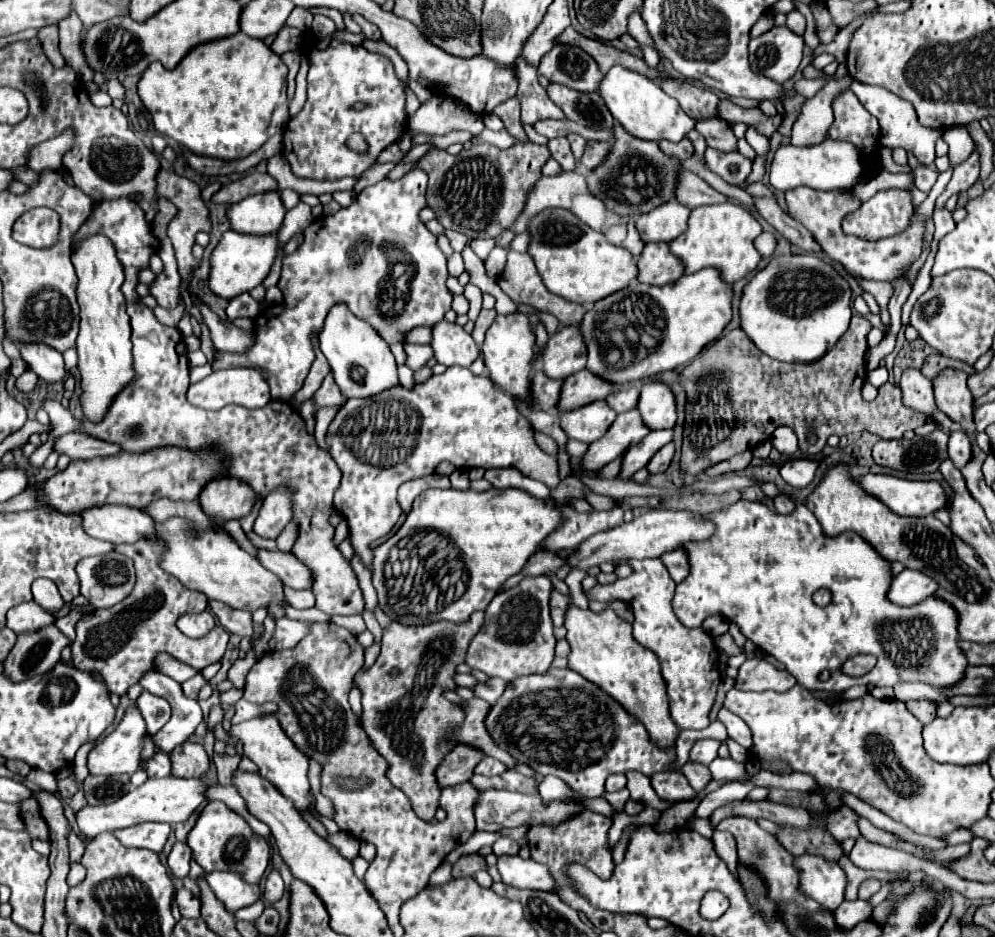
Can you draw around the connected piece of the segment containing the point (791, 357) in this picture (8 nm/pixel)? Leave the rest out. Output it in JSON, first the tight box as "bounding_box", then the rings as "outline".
{"bounding_box":[739,255,851,363],"outline":[[[779,255],[745,285],[739,315],[741,329],[771,359],[809,363],[823,357],[847,331],[851,321],[851,289],[831,263],[819,255]]]}

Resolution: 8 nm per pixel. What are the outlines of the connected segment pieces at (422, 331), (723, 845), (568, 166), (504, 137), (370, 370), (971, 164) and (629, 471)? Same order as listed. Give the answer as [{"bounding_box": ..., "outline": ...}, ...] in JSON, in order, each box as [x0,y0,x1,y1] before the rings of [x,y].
[{"bounding_box":[405,327,431,343],"outline":[[[419,327],[413,329],[409,335],[405,335],[405,343],[429,343],[431,341],[431,329],[429,327]]]},{"bounding_box":[711,831,739,877],"outline":[[[713,831],[711,841],[713,841],[713,845],[715,845],[717,855],[727,863],[729,871],[733,873],[733,877],[739,877],[739,875],[737,875],[739,861],[737,861],[737,849],[735,849],[735,839],[733,839],[733,835],[721,833],[721,831]]]},{"bounding_box":[547,137,575,171],"outline":[[[565,137],[551,139],[547,143],[547,147],[551,151],[551,157],[561,165],[563,171],[571,171],[575,168],[575,158],[571,151],[570,143]]]},{"bounding_box":[471,129,515,147],"outline":[[[506,129],[499,131],[483,131],[481,135],[474,136],[471,139],[472,144],[491,143],[497,147],[511,147],[515,143],[515,139],[509,135]]]},{"bounding_box":[319,303,399,399],"outline":[[[335,303],[335,307],[327,313],[325,325],[319,333],[319,341],[321,341],[321,351],[333,369],[335,381],[347,399],[371,397],[399,383],[397,363],[389,351],[389,345],[383,343],[383,339],[379,339],[379,333],[371,325],[351,315],[345,303]]]},{"bounding_box":[937,151,979,207],"outline":[[[973,151],[973,155],[971,155],[967,161],[963,161],[959,167],[955,167],[953,177],[951,177],[947,189],[945,189],[945,191],[939,195],[939,199],[937,199],[937,205],[943,207],[945,201],[947,201],[953,193],[967,191],[967,189],[977,181],[977,177],[979,177],[979,153]]]},{"bounding_box":[619,429,673,479],"outline":[[[667,429],[667,431],[651,431],[647,437],[643,437],[643,441],[639,441],[637,445],[629,447],[627,453],[623,455],[623,467],[619,471],[619,477],[621,479],[631,479],[635,471],[643,469],[649,459],[663,447],[671,441],[673,437],[673,431]]]}]

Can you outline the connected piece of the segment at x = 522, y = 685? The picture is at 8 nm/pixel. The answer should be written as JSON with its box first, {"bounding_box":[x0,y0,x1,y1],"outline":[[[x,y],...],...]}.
{"bounding_box":[487,669,676,797],"outline":[[[551,669],[543,675],[527,675],[513,679],[503,697],[491,707],[487,715],[487,729],[491,737],[501,745],[501,749],[509,751],[517,761],[527,763],[533,771],[539,771],[543,775],[561,777],[585,797],[603,797],[605,779],[611,773],[627,773],[635,769],[645,775],[651,775],[657,771],[665,771],[676,760],[674,747],[660,749],[651,743],[641,722],[633,719],[615,699],[611,699],[607,693],[603,693],[599,687],[595,687],[571,669]]]}

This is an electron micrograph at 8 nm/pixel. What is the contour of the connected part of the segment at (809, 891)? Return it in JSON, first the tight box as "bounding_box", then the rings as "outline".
{"bounding_box":[795,855,845,911],"outline":[[[801,855],[795,857],[795,865],[799,867],[801,889],[805,895],[819,901],[825,909],[835,911],[843,901],[845,891],[845,873],[837,863],[829,863],[823,857]]]}

